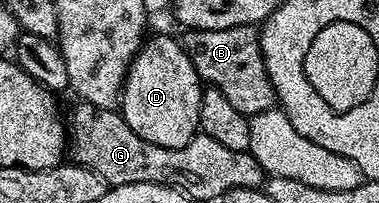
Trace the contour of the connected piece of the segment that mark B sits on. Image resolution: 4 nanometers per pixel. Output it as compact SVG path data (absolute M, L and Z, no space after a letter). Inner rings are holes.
M254 24L237 26L229 30L194 30L186 33L185 47L191 55L200 81L212 88L219 88L225 98L241 115L248 118L268 112L276 107L275 87L265 70L263 51L259 45L260 29Z

